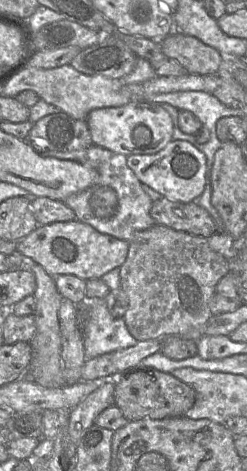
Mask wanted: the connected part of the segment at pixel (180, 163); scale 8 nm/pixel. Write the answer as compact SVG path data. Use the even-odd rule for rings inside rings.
M171 140L155 154L129 155L126 161L142 184L148 185L171 201L196 201L204 191L206 156L187 141Z

